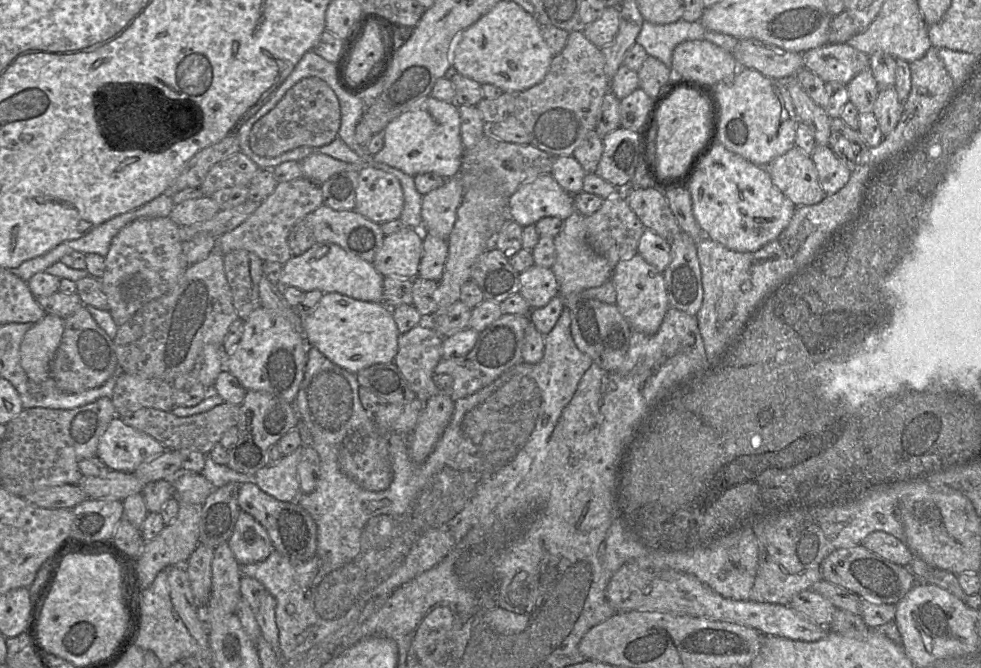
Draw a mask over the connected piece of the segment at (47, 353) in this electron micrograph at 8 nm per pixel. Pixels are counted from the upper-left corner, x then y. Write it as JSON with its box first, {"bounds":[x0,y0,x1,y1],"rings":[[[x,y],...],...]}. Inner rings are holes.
{"bounds":[20,316,64,397],"rings":[[[45,316],[25,333],[20,345],[20,362],[28,377],[30,393],[42,397],[40,385],[50,377],[51,361],[60,345],[64,319]]]}

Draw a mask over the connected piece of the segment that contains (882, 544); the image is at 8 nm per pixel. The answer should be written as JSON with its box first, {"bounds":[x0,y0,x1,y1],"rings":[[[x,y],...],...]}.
{"bounds":[862,531,914,567],"rings":[[[883,531],[870,533],[863,540],[862,545],[879,556],[904,567],[909,567],[914,559],[914,554],[907,545]]]}

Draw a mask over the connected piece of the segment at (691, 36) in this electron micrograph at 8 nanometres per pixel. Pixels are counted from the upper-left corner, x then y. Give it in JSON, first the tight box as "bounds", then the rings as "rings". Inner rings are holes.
{"bounds":[636,19,738,68],"rings":[[[683,19],[670,24],[653,24],[644,20],[636,43],[645,49],[647,55],[671,68],[675,47],[692,40],[708,40],[730,53],[738,43],[733,36],[706,29],[700,21],[687,22]]]}

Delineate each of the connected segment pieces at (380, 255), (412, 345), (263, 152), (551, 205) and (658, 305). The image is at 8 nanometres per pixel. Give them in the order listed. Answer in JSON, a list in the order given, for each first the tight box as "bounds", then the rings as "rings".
[{"bounds":[372,228,423,279],"rings":[[[406,228],[387,235],[372,262],[383,277],[414,279],[419,274],[423,231]]]},{"bounds":[393,323,442,403],"rings":[[[420,323],[408,332],[399,333],[398,351],[393,363],[404,376],[410,389],[424,403],[431,397],[441,394],[441,390],[434,383],[434,370],[442,359],[442,340],[427,323]]]},{"bounds":[249,77,341,158],"rings":[[[307,77],[293,85],[277,103],[254,125],[249,147],[260,157],[273,158],[302,146],[319,148],[338,137],[341,114],[335,92],[322,79]]]},{"bounds":[509,174,576,226],"rings":[[[551,174],[522,183],[509,197],[509,216],[520,226],[535,225],[544,217],[568,218],[576,209],[574,195],[566,192]]]},{"bounds":[610,253,670,334],"rings":[[[636,253],[631,258],[618,262],[610,280],[616,290],[616,306],[630,325],[631,331],[655,334],[670,307],[662,273]]]}]

